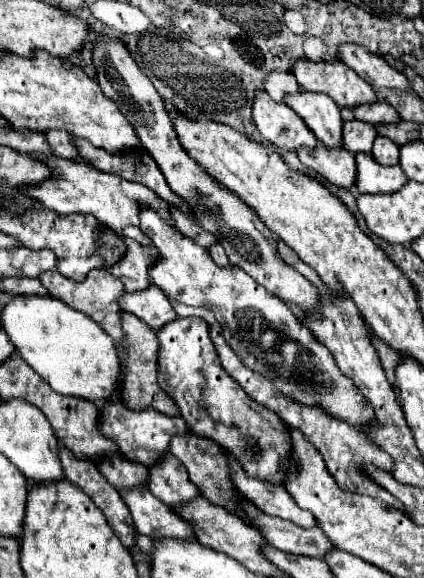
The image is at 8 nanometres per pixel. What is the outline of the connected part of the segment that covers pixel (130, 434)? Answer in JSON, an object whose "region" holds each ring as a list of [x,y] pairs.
{"region":[[[112,398],[112,402],[104,402],[100,410],[100,432],[112,442],[116,442],[116,446],[128,460],[140,462],[144,466],[152,466],[154,462],[158,462],[168,450],[170,436],[184,434],[184,430],[186,430],[186,422],[180,416],[170,418],[164,414],[156,414],[156,410],[128,410],[128,406],[124,406],[120,398]]]}

